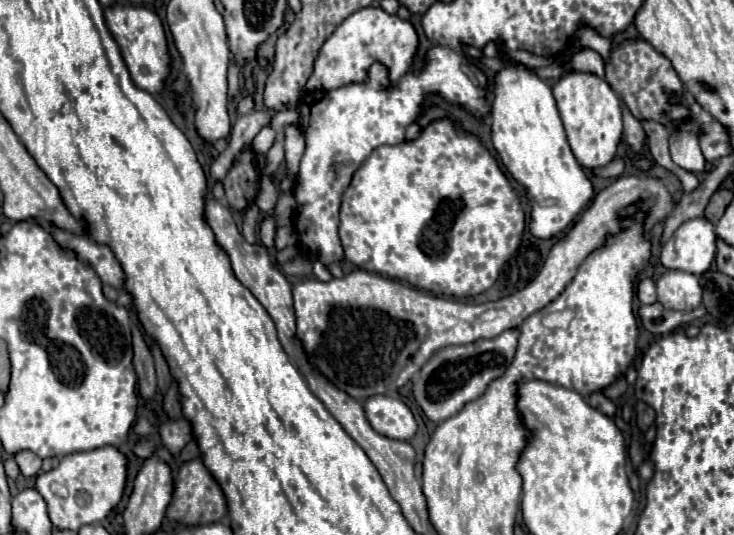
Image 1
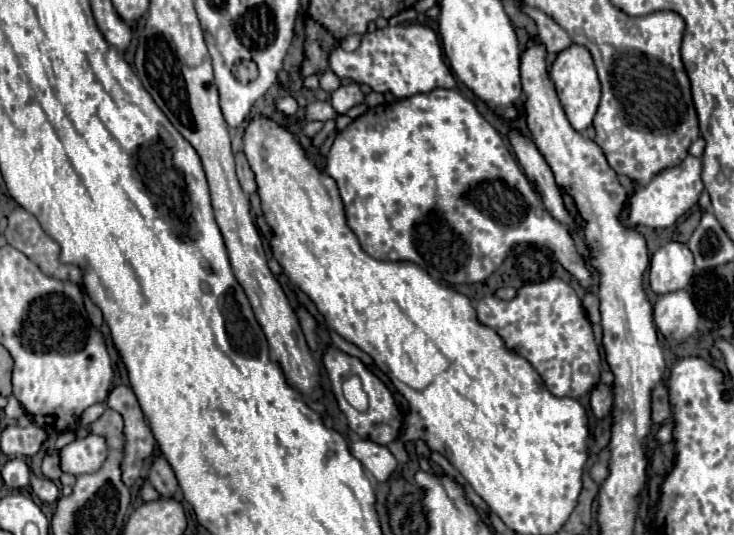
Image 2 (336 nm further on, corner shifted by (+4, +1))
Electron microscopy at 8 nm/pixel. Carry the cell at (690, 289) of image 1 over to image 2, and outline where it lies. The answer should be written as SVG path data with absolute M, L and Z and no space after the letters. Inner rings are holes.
M684 289L660 295L654 305L654 323L670 341L684 341L692 337L698 327L698 317L700 315L692 297Z

